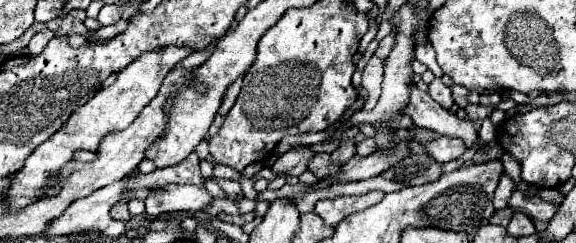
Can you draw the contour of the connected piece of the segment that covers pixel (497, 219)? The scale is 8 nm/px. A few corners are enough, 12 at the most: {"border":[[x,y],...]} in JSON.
{"border":[[509,206],[496,210],[488,222],[507,227],[514,212]]}

